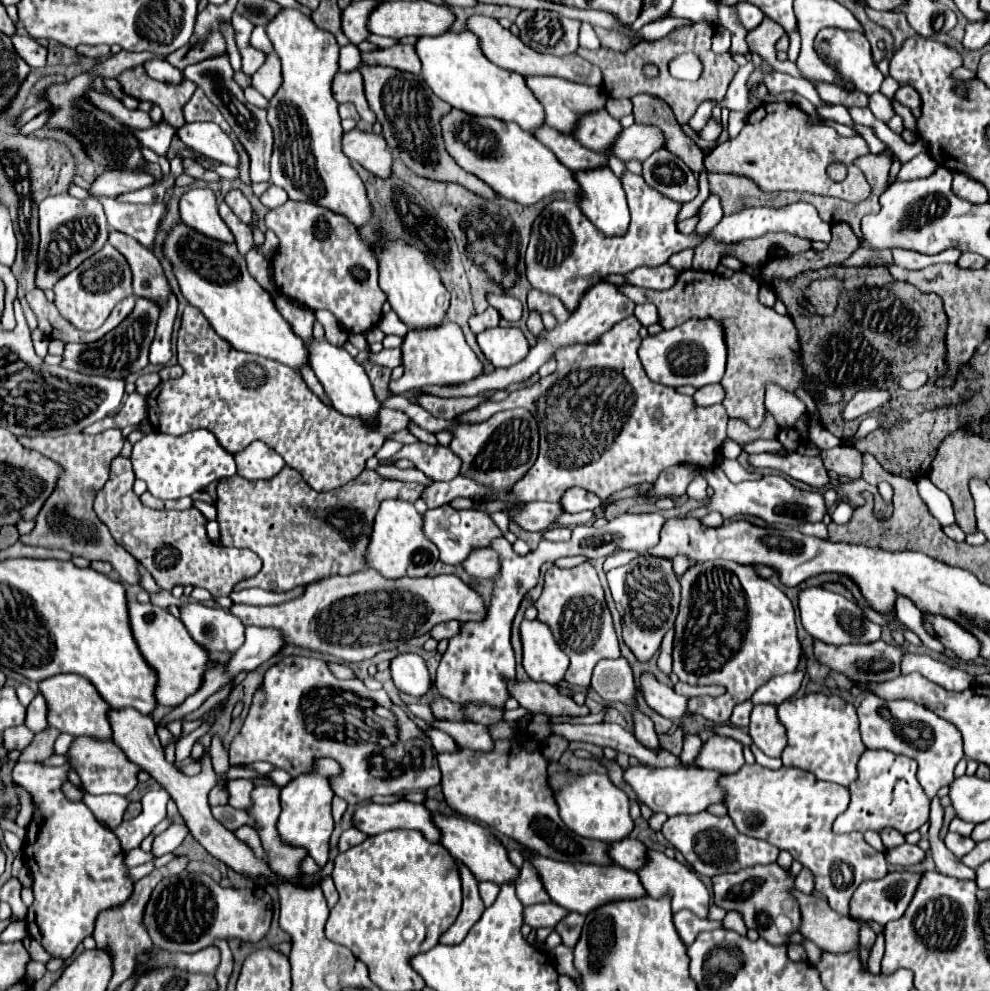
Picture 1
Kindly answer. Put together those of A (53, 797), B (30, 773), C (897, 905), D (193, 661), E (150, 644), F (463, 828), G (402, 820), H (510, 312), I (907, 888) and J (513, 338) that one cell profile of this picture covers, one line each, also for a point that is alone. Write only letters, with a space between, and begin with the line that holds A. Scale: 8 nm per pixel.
A B
C I
D E
F
G
H
J

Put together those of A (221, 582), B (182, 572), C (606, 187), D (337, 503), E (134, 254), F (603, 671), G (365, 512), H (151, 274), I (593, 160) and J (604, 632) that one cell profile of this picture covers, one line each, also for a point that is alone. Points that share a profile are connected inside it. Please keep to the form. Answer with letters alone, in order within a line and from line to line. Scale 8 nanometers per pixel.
A B
C
D G
E H
F
I
J

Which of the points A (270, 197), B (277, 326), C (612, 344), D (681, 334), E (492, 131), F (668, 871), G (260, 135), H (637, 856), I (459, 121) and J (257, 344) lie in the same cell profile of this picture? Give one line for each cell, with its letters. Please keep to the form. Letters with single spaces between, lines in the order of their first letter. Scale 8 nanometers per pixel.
A
B J
C
D
E I
F
G
H

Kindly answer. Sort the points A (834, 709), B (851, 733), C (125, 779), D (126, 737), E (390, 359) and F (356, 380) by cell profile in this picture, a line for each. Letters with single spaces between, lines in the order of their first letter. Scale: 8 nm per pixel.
A B
C
D
E
F

